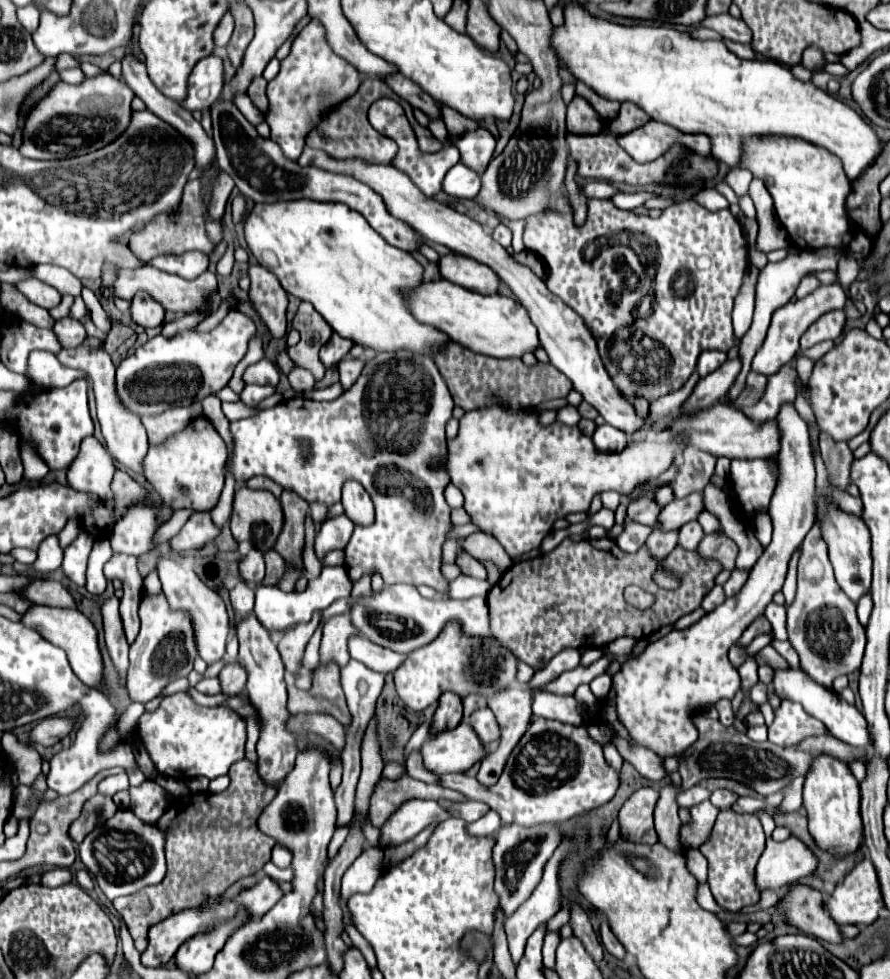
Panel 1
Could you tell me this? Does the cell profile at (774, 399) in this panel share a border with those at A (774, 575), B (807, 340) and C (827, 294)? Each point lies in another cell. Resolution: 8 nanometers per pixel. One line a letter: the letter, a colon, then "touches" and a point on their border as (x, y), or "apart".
A: touches (782, 406)
B: apart
C: touches (778, 370)

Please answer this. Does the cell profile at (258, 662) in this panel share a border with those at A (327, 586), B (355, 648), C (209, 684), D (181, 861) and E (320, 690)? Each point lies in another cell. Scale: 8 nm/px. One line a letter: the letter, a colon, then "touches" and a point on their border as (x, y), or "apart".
A: touches (262, 624)
B: apart
C: apart
D: touches (262, 777)
E: touches (287, 701)

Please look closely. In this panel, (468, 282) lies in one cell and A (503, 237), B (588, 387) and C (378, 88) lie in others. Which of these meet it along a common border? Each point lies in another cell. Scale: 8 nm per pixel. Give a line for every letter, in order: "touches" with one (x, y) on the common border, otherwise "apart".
A: apart
B: touches (482, 263)
C: apart

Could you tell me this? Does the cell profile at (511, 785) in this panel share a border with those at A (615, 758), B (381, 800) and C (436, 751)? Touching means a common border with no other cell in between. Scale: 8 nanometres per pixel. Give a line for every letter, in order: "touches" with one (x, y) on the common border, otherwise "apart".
A: touches (607, 761)
B: touches (452, 789)
C: touches (453, 772)

